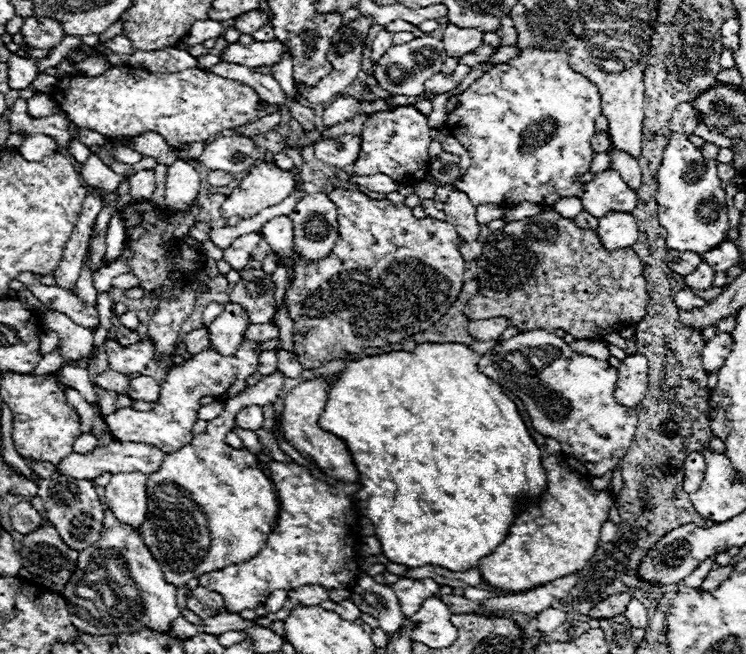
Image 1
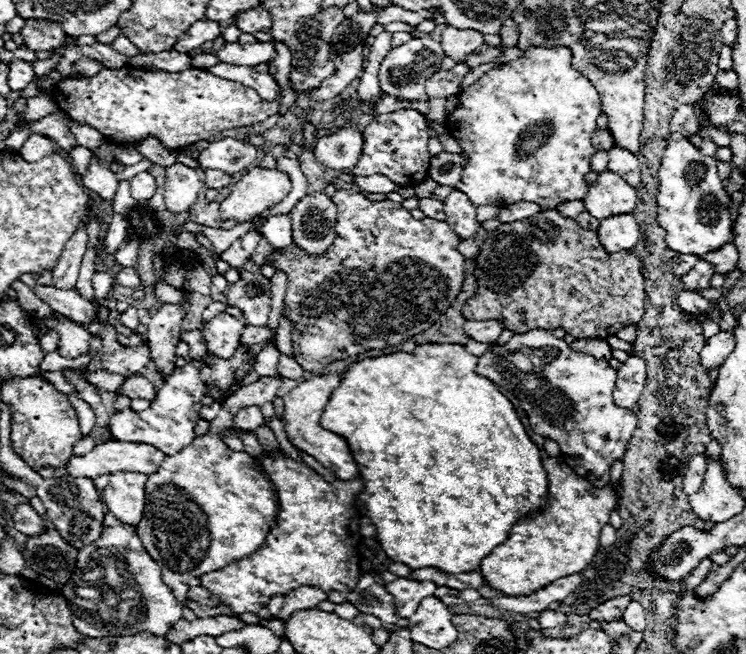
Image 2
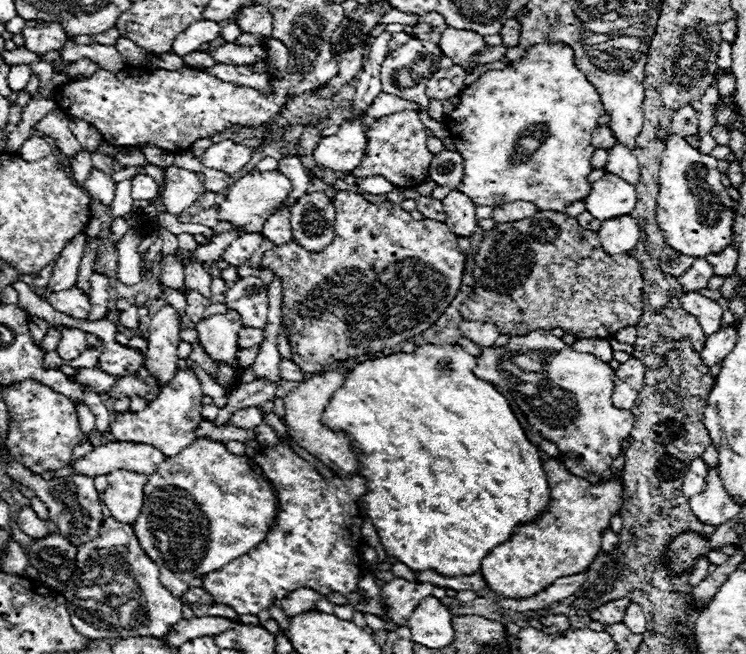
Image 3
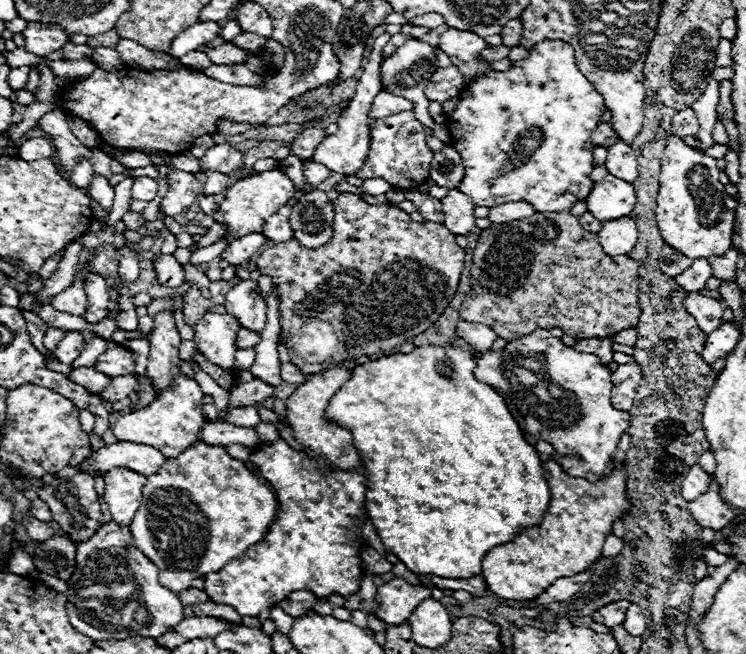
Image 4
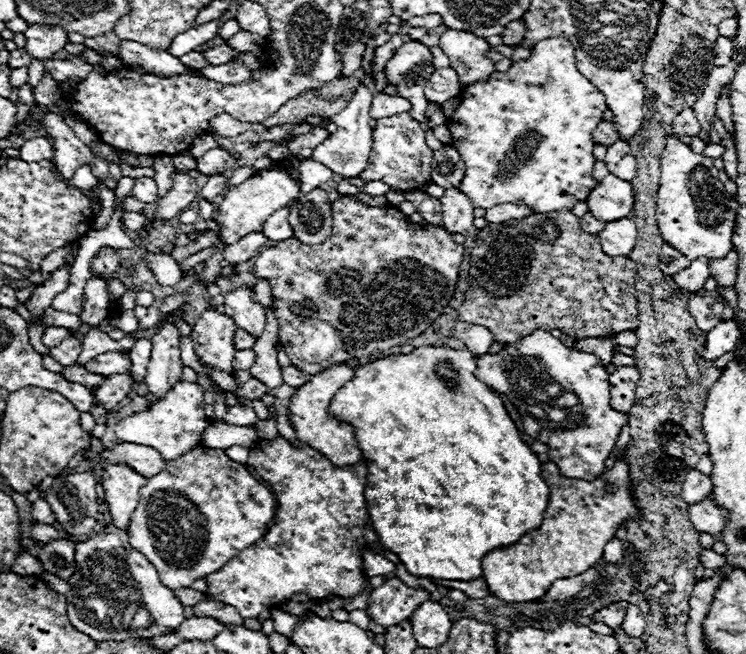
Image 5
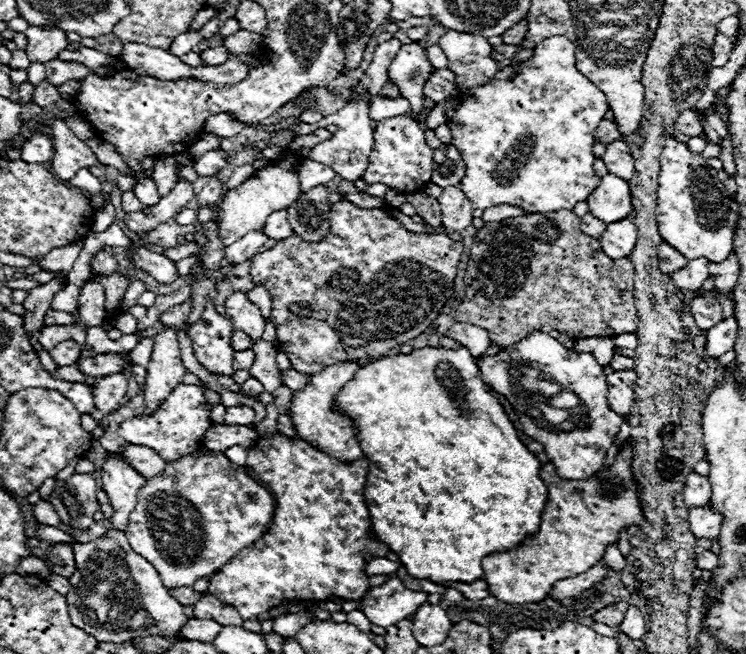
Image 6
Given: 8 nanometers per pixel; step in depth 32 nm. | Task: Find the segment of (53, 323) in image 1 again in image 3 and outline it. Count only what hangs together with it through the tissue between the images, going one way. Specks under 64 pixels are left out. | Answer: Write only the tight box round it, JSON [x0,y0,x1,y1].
[56,328,88,362]

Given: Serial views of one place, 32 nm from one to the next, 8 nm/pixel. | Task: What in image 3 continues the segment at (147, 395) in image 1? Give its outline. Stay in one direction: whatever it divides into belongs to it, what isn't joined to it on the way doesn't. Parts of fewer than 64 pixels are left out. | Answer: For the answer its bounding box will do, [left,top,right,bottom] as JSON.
[106,376,148,400]

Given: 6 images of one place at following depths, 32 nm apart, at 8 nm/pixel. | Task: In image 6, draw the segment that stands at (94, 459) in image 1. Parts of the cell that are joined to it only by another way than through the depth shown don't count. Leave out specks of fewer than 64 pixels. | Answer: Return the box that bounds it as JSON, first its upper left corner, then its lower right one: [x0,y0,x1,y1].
[118,444,166,478]

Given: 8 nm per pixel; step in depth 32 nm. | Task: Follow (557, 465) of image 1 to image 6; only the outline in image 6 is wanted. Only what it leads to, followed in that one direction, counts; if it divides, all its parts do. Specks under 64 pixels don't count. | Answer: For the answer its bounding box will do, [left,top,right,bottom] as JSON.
[482,440,642,604]

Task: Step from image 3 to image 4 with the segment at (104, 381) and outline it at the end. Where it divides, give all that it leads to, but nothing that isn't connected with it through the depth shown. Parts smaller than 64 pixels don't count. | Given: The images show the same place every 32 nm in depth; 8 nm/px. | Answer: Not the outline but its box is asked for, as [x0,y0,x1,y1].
[66,366,110,392]

